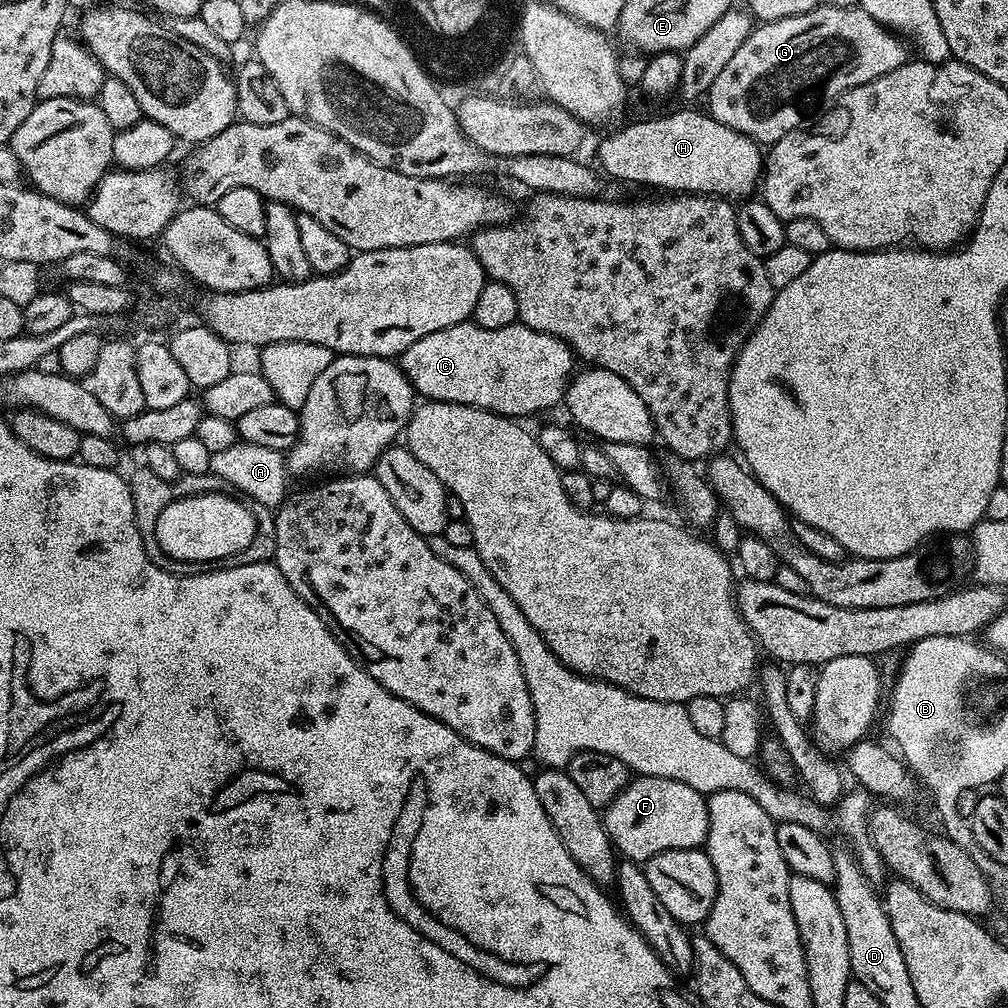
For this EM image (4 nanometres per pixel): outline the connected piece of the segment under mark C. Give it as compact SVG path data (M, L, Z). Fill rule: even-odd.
M465 322L454 326L446 326L446 330L434 330L434 334L426 334L422 338L418 338L418 342L414 342L414 346L410 346L399 356L398 363L401 370L406 374L408 381L412 383L413 389L419 395L421 392L424 398L428 400L444 400L448 404L465 404L471 408L485 408L488 412L496 413L497 416L524 418L520 416L532 416L535 412L544 412L547 408L554 407L556 403L559 405L563 401L564 394L567 392L569 383L574 375L572 360L574 361L574 353L568 345L563 344L558 338L554 338L550 334L530 330L530 326L525 324L517 322L510 326L498 326L498 330L486 330L486 326L478 326L475 322Z

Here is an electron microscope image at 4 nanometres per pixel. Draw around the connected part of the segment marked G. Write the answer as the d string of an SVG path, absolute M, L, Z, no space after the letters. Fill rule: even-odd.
M821 3L819 8L806 14L761 23L753 27L722 74L714 78L714 86L706 93L706 111L722 126L738 130L761 146L771 146L790 134L790 130L804 127L809 118L823 112L846 90L862 86L862 82L874 82L874 78L882 78L882 74L890 74L890 70L909 63L909 49L906 44L904 49L903 43L892 29L882 27L859 6L843 8Z

